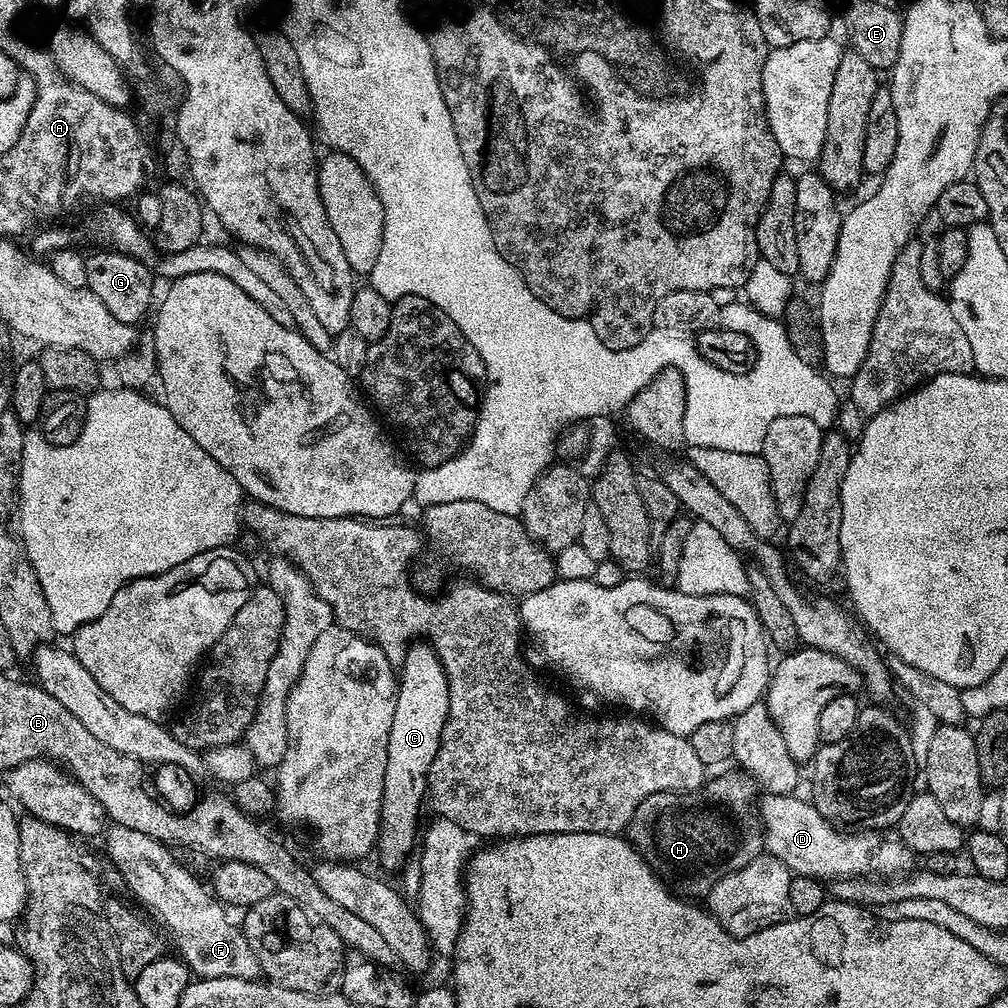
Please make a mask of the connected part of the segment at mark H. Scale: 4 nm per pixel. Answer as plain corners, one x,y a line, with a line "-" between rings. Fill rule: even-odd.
724,772
707,781
699,792
659,792
650,794
634,810
626,829
626,838
649,864
681,897
704,898
726,874
742,870
765,851
764,826
758,815
758,785
747,772

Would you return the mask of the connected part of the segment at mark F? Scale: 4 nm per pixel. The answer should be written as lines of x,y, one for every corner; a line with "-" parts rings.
113,823
107,829
108,856
120,871
124,884
152,911
164,919
166,927
176,939
179,959
188,965
193,977
201,980
210,978
246,978
257,980
262,975
258,956
251,950
249,940
239,927
232,925
225,905
216,899
201,877
190,874
174,858
172,848
163,840
150,838
142,830

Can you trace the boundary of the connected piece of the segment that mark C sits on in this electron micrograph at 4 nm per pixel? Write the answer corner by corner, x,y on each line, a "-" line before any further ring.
427,642
413,643
404,653
398,668
394,722
390,722
390,738
386,746
386,778
375,851
378,856
380,852
380,860
388,868
399,869
411,850
413,853
417,847
418,829
421,827
420,803
426,800
428,771
438,754
442,730
449,714
448,675
444,672
436,649

